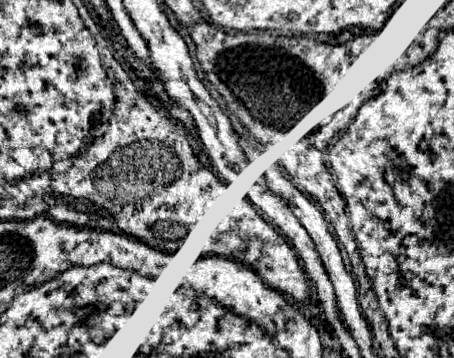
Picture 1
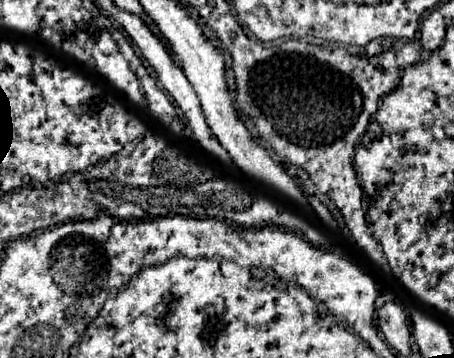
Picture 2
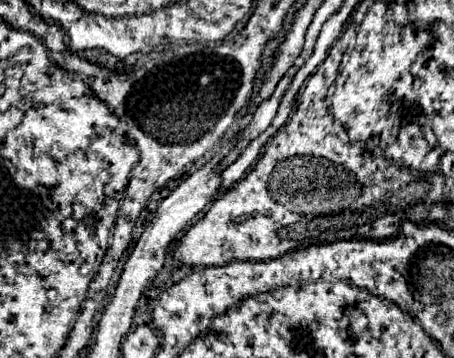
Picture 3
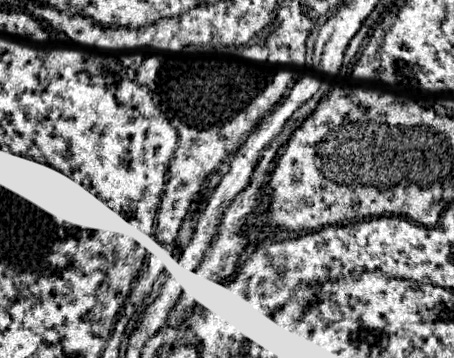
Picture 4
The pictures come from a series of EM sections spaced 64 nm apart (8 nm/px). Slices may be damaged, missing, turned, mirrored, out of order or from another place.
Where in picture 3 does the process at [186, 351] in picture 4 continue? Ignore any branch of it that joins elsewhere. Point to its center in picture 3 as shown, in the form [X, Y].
[139, 347]

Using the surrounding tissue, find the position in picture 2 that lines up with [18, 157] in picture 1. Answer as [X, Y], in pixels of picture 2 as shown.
[82, 153]

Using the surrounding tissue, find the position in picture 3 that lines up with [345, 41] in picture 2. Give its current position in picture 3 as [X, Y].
[137, 51]

